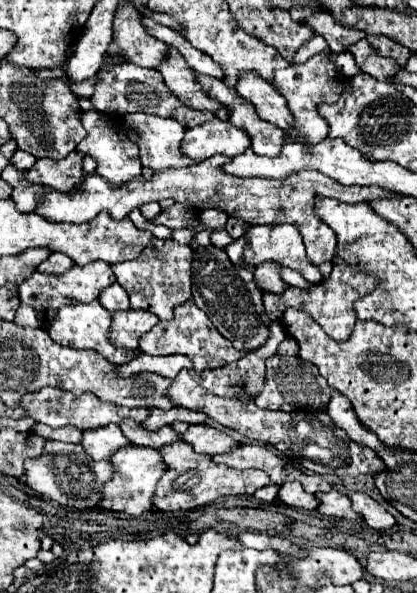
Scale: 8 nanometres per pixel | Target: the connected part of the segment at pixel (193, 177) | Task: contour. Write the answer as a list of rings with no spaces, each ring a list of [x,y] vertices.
[[[215,155],[211,159],[205,159],[197,165],[185,167],[185,169],[171,169],[171,171],[157,171],[151,181],[145,181],[143,177],[133,179],[127,183],[127,187],[113,189],[105,183],[103,177],[91,173],[85,179],[85,191],[73,191],[71,195],[63,195],[59,191],[47,191],[43,199],[39,199],[37,213],[51,221],[69,221],[69,223],[83,223],[93,219],[99,211],[109,211],[113,219],[123,219],[131,213],[131,209],[141,207],[149,201],[163,201],[173,199],[177,203],[191,205],[195,209],[221,209],[229,213],[231,217],[245,219],[249,225],[277,225],[277,223],[291,223],[295,225],[305,241],[307,257],[313,265],[321,265],[323,261],[333,261],[335,249],[337,249],[337,235],[331,231],[327,223],[323,223],[315,215],[315,201],[317,197],[329,197],[337,199],[341,203],[361,203],[361,201],[375,201],[383,197],[391,197],[393,193],[387,189],[381,189],[377,185],[373,187],[359,187],[351,185],[345,187],[329,177],[325,177],[319,171],[297,171],[285,179],[243,179],[233,177],[223,171],[223,165],[231,161],[225,155]]]

